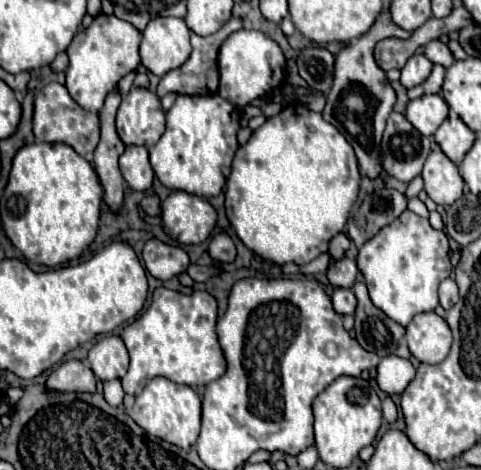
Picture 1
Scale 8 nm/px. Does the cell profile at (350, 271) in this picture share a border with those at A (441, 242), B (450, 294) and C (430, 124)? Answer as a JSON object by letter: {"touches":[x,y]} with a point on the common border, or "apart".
{"A":{"touches":[357,268]},"B":"apart","C":"apart"}

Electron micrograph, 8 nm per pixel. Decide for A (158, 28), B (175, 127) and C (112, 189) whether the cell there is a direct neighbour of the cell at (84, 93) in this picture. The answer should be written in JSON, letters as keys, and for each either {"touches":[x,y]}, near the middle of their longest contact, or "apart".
{"A":{"touches":[139,47]},"B":"apart","C":{"touches":[105,99]}}

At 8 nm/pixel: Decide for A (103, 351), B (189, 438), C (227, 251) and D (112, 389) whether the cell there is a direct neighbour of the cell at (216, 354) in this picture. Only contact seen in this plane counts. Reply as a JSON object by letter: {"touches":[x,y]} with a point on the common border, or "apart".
{"A":{"touches":[127,352]},"B":{"touches":[169,380]},"C":"apart","D":{"touches":[123,388]}}

